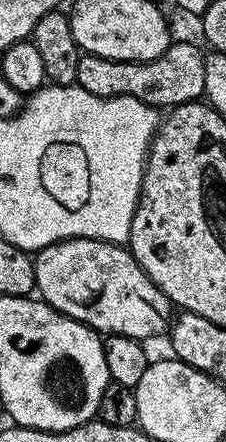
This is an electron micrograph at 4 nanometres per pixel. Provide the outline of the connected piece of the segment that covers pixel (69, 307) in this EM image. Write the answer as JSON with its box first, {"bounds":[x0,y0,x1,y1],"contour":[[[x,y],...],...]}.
{"bounds":[34,239,174,341],"contour":[[[64,239],[49,247],[43,247],[35,252],[34,273],[36,274],[36,291],[39,298],[48,303],[56,311],[68,315],[91,327],[97,333],[105,336],[121,335],[141,341],[149,341],[155,335],[169,330],[170,320],[174,315],[174,305],[150,281],[150,277],[138,265],[127,246],[119,243],[107,243],[97,239]]]}

